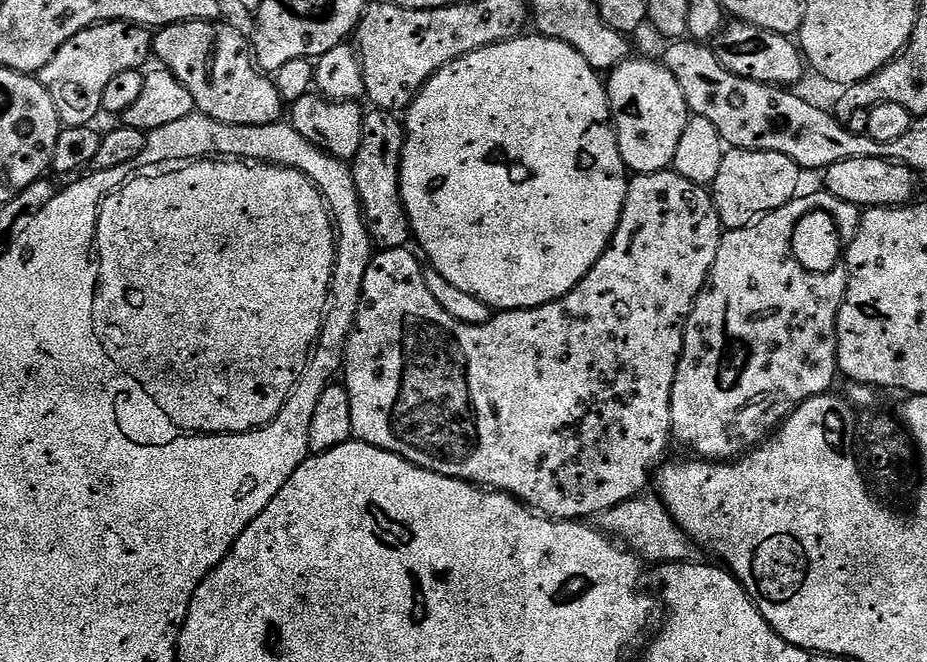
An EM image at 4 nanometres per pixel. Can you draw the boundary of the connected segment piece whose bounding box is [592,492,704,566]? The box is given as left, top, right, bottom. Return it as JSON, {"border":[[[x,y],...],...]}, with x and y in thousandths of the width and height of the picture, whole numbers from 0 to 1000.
{"border":[[[706,743],[691,745],[656,772],[647,772],[639,782],[639,792],[653,808],[668,813],[691,847],[703,849],[706,855],[731,849],[752,852],[758,844],[758,828],[736,802],[711,748]]]}

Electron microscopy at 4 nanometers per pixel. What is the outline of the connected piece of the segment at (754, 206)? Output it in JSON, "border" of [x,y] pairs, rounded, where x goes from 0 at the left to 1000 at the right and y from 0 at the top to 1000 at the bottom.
{"border":[[[786,222],[779,239],[775,269],[770,269],[766,281],[778,340],[785,347],[803,344],[824,322],[848,311],[864,289],[863,264],[863,249],[843,230],[814,230],[808,224]]]}

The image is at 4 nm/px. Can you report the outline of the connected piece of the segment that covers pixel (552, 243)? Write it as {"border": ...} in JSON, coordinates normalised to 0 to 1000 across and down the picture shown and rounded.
{"border":[[[562,51],[556,60],[543,60],[540,66],[530,66],[496,85],[477,106],[472,106],[457,125],[457,134],[448,145],[435,177],[436,231],[431,236],[431,298],[444,338],[448,367],[457,373],[465,403],[485,432],[503,438],[511,450],[524,456],[532,468],[556,468],[579,465],[598,456],[632,414],[649,390],[649,384],[660,367],[667,335],[671,329],[673,307],[677,298],[680,261],[673,251],[673,240],[665,213],[665,195],[659,183],[660,166],[656,160],[656,136],[648,110],[624,82],[611,63],[581,51]]]}

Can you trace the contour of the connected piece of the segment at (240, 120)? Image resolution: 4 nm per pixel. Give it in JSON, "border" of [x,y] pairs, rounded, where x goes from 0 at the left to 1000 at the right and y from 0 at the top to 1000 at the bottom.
{"border":[[[196,30],[193,36],[180,36],[166,54],[166,85],[173,89],[178,104],[187,112],[205,136],[213,165],[221,175],[237,186],[255,190],[287,190],[299,186],[307,174],[309,153],[302,147],[300,130],[292,113],[278,101],[273,68],[250,36],[237,36],[228,30]]]}

